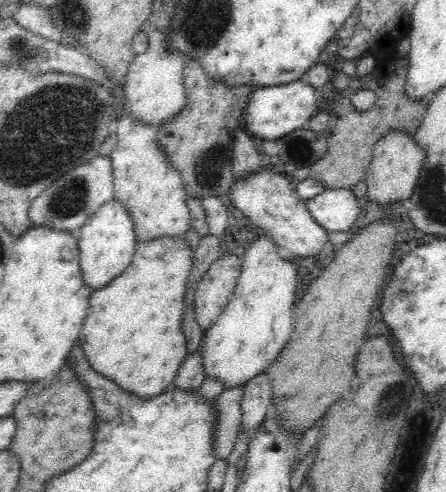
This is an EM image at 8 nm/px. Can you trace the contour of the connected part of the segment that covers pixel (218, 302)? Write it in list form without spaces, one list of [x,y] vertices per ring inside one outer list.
[[[229,252],[222,253],[222,257],[212,263],[200,279],[199,285],[197,286],[197,295],[194,300],[194,307],[196,309],[196,322],[204,331],[218,320],[218,317],[222,314],[222,310],[228,304],[239,279],[242,262],[243,256]]]

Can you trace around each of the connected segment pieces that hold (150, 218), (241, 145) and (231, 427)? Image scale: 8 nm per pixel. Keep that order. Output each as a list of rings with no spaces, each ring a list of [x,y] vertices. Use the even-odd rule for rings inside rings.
[[[124,116],[114,122],[113,135],[117,146],[110,159],[114,174],[114,198],[127,206],[134,221],[134,230],[138,243],[160,238],[186,234],[190,226],[190,211],[187,205],[188,195],[182,176],[164,155],[158,143],[158,129],[146,125],[140,120]]]
[[[242,129],[232,134],[232,143],[234,143],[232,172],[235,181],[246,180],[250,173],[255,173],[263,164],[252,139],[253,136],[246,131],[243,132]]]
[[[243,386],[225,388],[215,402],[217,421],[214,432],[214,454],[218,459],[227,459],[233,451],[238,430],[241,428]]]

